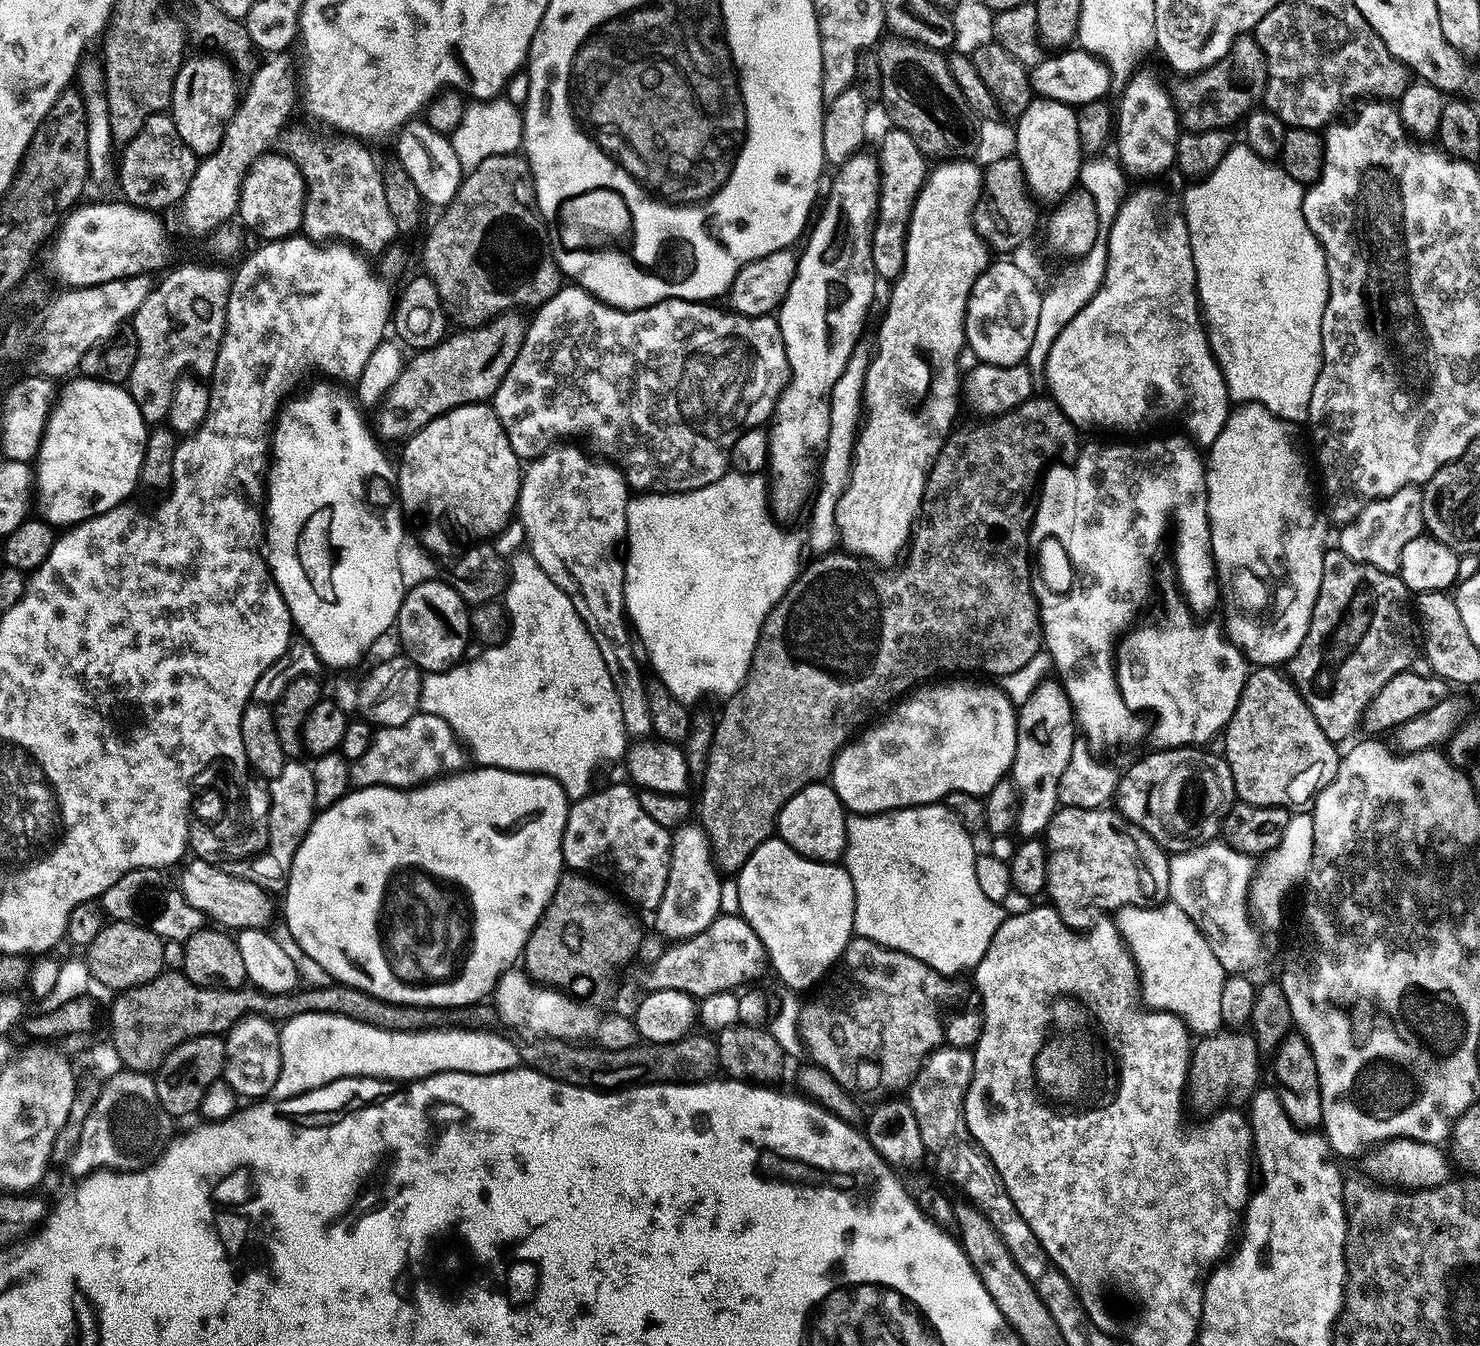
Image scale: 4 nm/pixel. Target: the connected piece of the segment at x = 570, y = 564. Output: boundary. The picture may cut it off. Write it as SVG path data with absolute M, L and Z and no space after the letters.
M560 442L557 448L548 448L540 457L537 455L527 461L528 468L526 464L520 478L520 492L516 497L514 512L518 520L520 516L520 524L524 527L527 552L574 606L578 618L598 646L601 665L611 677L620 672L616 647L624 640L624 628L626 632L626 613L622 605L622 564L618 552L616 556L616 543L625 539L630 489L615 464L603 458L591 460L582 449L568 443L572 442Z

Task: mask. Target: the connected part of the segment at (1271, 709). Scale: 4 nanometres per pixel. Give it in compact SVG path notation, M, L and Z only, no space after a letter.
M1256 666L1249 671L1238 706L1228 719L1228 725L1224 727L1223 740L1224 760L1228 763L1229 774L1232 775L1235 799L1254 806L1295 810L1299 804L1307 805L1325 783L1326 773L1333 763L1333 741L1317 727L1316 720L1310 714L1296 685L1283 671L1272 666Z

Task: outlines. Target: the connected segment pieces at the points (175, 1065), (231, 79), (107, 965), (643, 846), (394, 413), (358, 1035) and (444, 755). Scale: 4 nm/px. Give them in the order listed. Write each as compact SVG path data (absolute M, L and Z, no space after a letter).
M199 1036L193 1040L182 1042L155 1069L154 1079L156 1093L162 1110L169 1117L188 1116L195 1113L200 1106L204 1091L218 1079L224 1070L224 1040L220 1036Z
M215 55L190 57L184 65L181 63L175 69L172 78L172 127L179 143L189 153L197 152L200 158L210 155L219 146L222 129L238 103L236 76L224 61L227 59L223 55Z
M112 920L92 942L86 945L86 961L91 979L104 988L123 990L150 982L165 971L163 962L164 941L154 934L151 927L132 920Z
M627 783L624 784L612 784L601 792L589 791L587 796L581 796L569 807L566 830L562 834L564 863L573 872L603 882L625 901L654 910L662 902L662 894L666 890L670 834L665 825L654 822L654 818L646 814L646 810L640 805L640 796Z
M516 310L499 312L482 324L461 327L453 336L445 335L433 348L417 351L375 409L375 431L388 440L403 441L451 408L487 401L524 341L528 325L520 316Z
M311 1012L310 1014L298 1014L294 1018L283 1021L279 1025L280 1034L280 1073L272 1086L270 1093L273 1100L285 1100L291 1096L297 1096L303 1092L309 1092L315 1088L326 1086L335 1080L345 1080L351 1076L363 1078L369 1076L372 1080L404 1080L411 1082L413 1080L425 1080L427 1076L442 1074L443 1072L465 1072L466 1074L494 1074L495 1072L505 1072L511 1068L521 1067L520 1048L512 1040L507 1040L504 1036L499 1036L496 1032L487 1032L480 1026L439 1026L435 1028L422 1028L416 1032L399 1032L398 1030L382 1030L378 1026L366 1026L366 1022L354 1022L354 1018L346 1018L338 1014L322 1014L321 1012Z
M420 712L402 726L377 727L366 754L351 761L348 769L356 788L414 788L461 771L464 756L466 760L465 745L448 723L429 712Z

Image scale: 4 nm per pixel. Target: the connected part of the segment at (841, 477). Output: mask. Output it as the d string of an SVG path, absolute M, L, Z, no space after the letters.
M841 378L834 387L828 401L830 406L830 434L822 449L822 459L818 464L818 487L811 501L812 517L808 520L808 548L813 557L824 556L837 547L840 535L836 525L838 498L848 484L848 474L852 470L852 450L856 447L858 425L862 420L862 388L849 378Z

